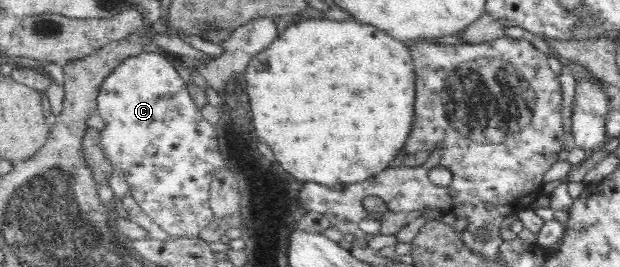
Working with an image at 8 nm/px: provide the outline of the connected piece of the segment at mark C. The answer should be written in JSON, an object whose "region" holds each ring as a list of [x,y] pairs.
{"region":[[[159,50],[156,52],[143,51],[139,54],[124,58],[123,62],[120,62],[119,66],[103,80],[103,84],[99,90],[96,112],[98,112],[99,116],[106,122],[105,128],[102,130],[103,149],[107,151],[107,155],[109,155],[111,159],[114,169],[123,170],[124,177],[129,184],[129,194],[137,201],[137,204],[145,214],[165,230],[171,238],[200,237],[201,230],[208,227],[215,219],[209,204],[210,184],[214,181],[215,175],[219,172],[219,169],[225,168],[225,159],[219,151],[219,140],[217,139],[219,136],[218,130],[215,129],[213,124],[203,118],[201,111],[195,106],[195,103],[193,103],[193,99],[191,99],[189,91],[187,91],[187,85],[183,81],[183,78],[177,73],[172,58]]]}

